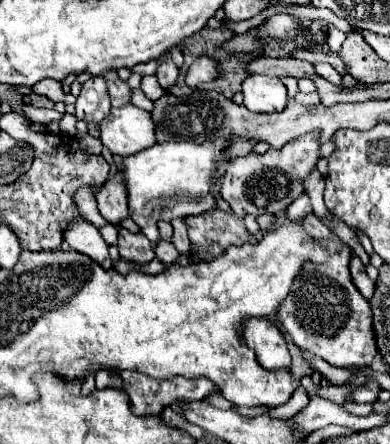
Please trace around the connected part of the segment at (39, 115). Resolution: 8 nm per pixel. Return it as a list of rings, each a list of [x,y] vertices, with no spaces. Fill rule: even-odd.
[[[23,104],[23,116],[27,116],[33,122],[49,124],[49,122],[59,122],[63,114],[54,109],[33,108],[29,104]]]

